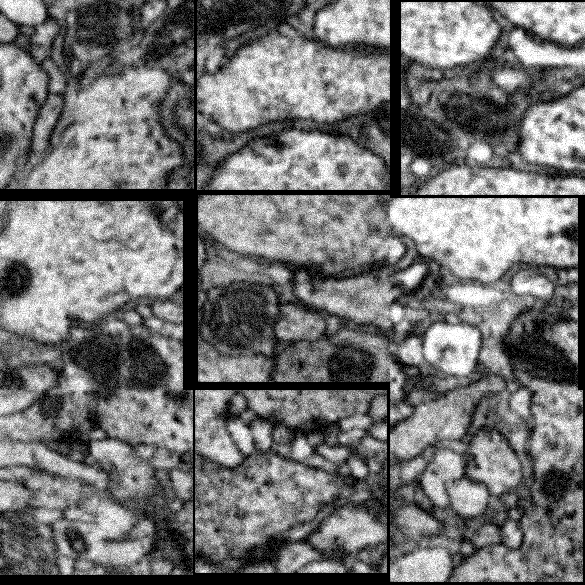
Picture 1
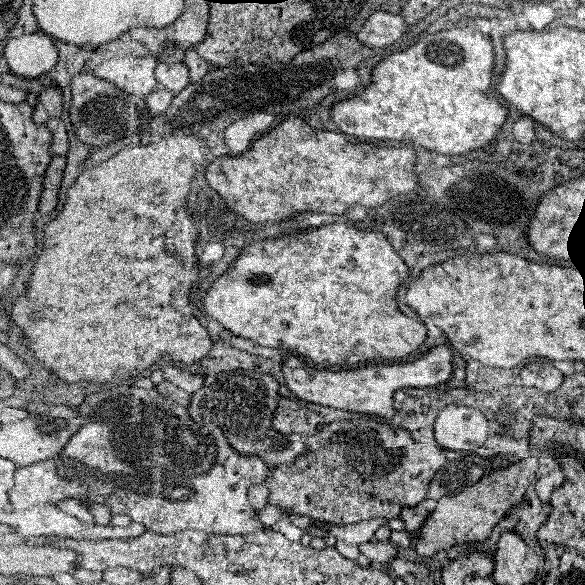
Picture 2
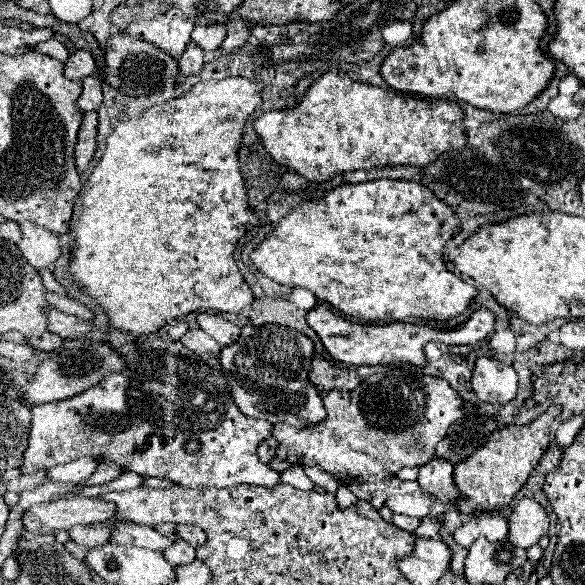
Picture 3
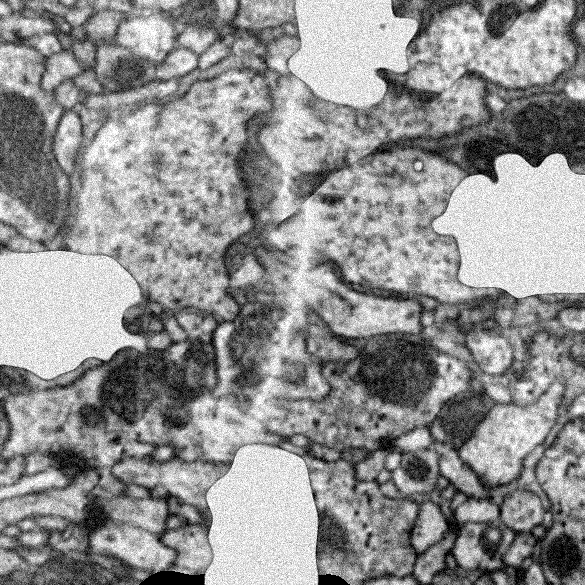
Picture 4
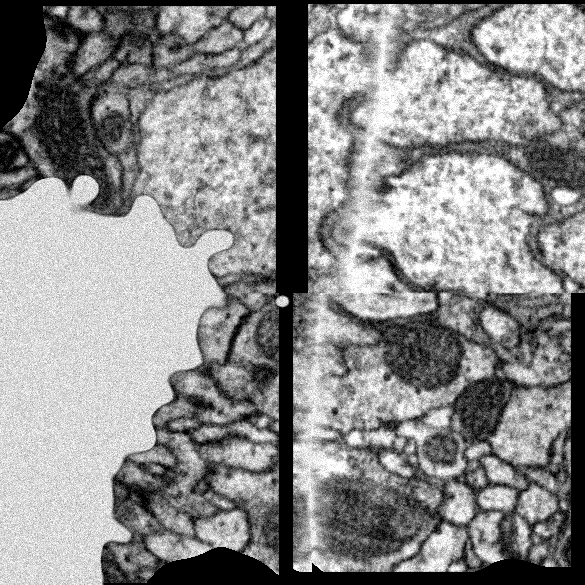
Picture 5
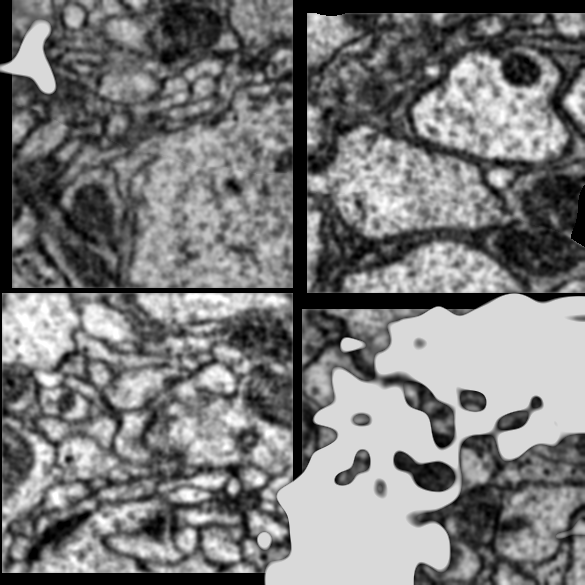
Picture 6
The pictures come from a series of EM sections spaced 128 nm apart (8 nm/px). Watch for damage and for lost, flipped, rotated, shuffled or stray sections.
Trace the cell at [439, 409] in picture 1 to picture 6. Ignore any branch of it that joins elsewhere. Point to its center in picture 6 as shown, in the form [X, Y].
[532, 532]

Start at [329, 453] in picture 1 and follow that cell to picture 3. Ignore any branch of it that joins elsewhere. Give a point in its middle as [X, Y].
[414, 506]

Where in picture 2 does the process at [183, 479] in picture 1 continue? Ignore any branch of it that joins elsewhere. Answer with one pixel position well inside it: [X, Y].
[184, 581]

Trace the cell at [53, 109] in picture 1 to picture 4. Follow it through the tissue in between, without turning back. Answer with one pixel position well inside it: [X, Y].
[67, 138]

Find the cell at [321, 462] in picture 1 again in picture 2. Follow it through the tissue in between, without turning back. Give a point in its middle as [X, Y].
[347, 551]

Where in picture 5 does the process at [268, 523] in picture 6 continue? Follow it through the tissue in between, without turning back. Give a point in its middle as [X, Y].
[240, 454]

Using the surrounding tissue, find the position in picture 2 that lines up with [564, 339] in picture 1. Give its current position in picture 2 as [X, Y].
[571, 425]

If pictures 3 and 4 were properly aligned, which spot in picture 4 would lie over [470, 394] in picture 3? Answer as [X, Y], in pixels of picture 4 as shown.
[468, 368]

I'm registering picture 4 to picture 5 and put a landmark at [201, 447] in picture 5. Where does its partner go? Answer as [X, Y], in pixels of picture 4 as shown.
[180, 458]

